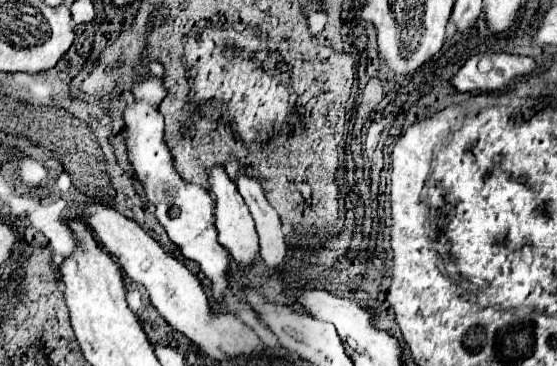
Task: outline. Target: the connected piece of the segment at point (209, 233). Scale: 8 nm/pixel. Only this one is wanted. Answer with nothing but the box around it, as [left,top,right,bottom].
[124,63,230,301]

